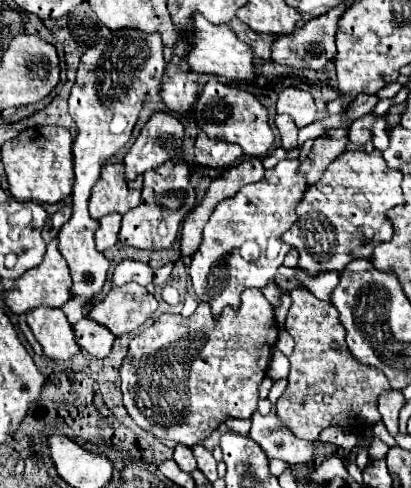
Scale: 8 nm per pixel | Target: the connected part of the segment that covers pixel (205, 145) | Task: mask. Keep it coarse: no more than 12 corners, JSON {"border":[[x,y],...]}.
{"border":[[199,131],[195,157],[199,165],[227,169],[243,159],[233,143]]}

